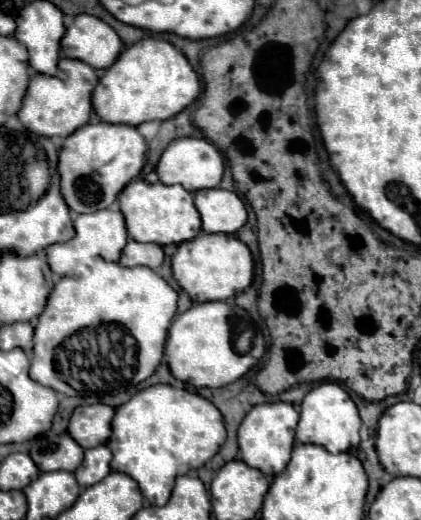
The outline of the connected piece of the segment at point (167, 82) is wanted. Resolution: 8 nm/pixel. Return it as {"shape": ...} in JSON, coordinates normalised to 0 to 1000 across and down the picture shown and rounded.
{"shape":[[[344,71],[302,90],[240,148],[221,175],[221,206],[249,237],[325,244],[349,233],[392,233],[416,225],[468,190],[473,171],[473,148],[425,94],[397,79]]]}

